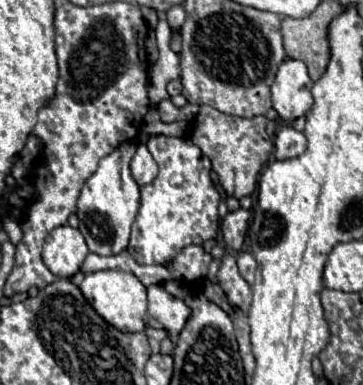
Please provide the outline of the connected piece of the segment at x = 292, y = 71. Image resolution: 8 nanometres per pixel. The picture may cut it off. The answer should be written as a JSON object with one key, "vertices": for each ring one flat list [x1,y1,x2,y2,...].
{"vertices":[[285,59,279,65,275,83,271,85,273,109,285,121,295,121,305,115,313,105,313,81,307,73,307,65,299,59]]}

